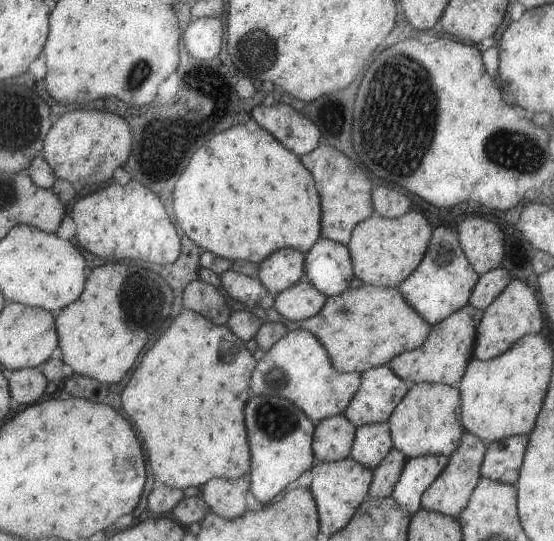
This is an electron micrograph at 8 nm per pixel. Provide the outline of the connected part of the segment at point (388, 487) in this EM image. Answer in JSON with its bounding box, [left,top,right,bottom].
[368,449,406,499]

